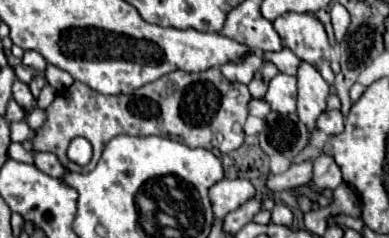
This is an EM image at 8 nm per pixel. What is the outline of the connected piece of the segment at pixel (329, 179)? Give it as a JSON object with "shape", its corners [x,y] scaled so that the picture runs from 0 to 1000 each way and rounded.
{"shape":[[[828,647],[823,664],[807,672],[807,782],[817,798],[859,798],[864,782],[879,773],[879,731],[874,731],[874,706],[864,697],[859,664],[853,655],[838,655]]]}

